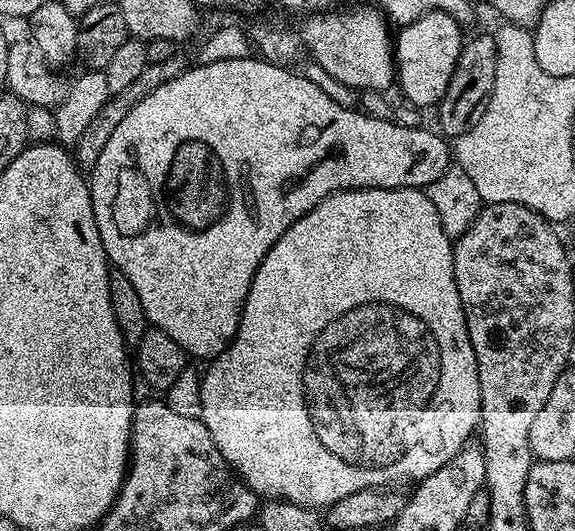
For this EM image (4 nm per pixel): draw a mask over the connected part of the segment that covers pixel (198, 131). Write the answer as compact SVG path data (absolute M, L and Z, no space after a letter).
M249 56L244 59L236 60L220 60L219 63L204 64L203 66L191 65L189 70L183 71L182 74L176 76L175 79L168 81L166 84L160 85L154 92L148 93L144 99L138 104L124 120L117 125L115 132L108 139L108 144L100 154L100 158L96 160L94 166L89 171L88 181L90 183L90 195L92 196L92 208L94 209L94 219L98 225L100 232L100 240L106 249L107 259L113 269L121 270L124 276L128 276L129 282L136 287L136 292L140 295L140 304L144 304L144 312L146 313L146 321L153 329L160 332L168 332L168 336L172 336L172 340L176 340L176 344L180 344L180 348L186 351L191 359L206 358L205 360L213 360L229 346L230 341L234 338L234 333L238 330L238 322L242 318L242 309L246 303L246 297L250 291L252 280L256 276L256 272L260 268L260 264L264 260L264 256L272 248L272 244L276 244L276 240L280 240L280 236L284 236L284 232L288 232L288 228L292 224L296 224L296 220L300 220L300 216L304 216L316 204L320 204L320 200L324 200L330 194L334 194L337 190L363 190L364 188L425 188L438 179L444 171L451 169L452 166L452 146L449 141L441 133L430 130L421 130L418 126L397 126L394 122L389 122L386 118L373 118L370 114L361 114L361 109L355 108L349 110L340 104L336 104L336 100L332 100L332 96L328 96L328 92L324 92L316 84L312 84L312 80L308 80L297 69L287 68L278 65L276 62L267 62L258 56Z

